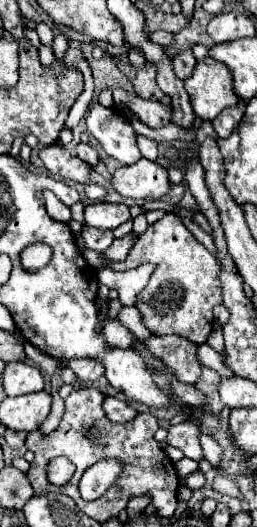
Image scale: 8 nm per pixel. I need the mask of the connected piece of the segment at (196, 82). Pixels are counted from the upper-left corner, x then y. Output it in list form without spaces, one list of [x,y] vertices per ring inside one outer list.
[[[205,58],[195,64],[193,74],[185,80],[185,90],[189,92],[195,114],[209,122],[215,120],[223,108],[235,106],[239,100],[233,92],[229,70],[213,58]]]

